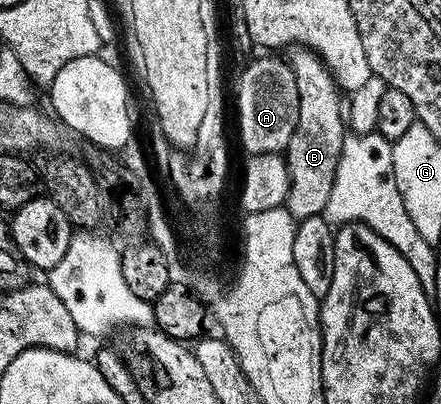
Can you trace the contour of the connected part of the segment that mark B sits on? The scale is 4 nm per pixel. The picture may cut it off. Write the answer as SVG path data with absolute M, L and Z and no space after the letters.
M302 45L296 46L291 53L289 62L297 77L299 90L299 116L297 129L293 129L293 137L285 152L289 169L289 193L285 206L298 221L322 215L329 201L329 189L337 173L337 161L341 157L345 134L345 107L342 102L339 104L341 88L323 60Z

